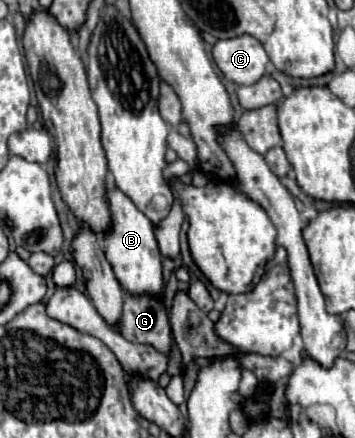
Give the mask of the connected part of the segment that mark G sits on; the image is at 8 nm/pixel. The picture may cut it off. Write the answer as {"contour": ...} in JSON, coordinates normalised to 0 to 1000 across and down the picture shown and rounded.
{"contour":[[[355,671],[344,699],[338,763],[366,781],[428,785],[451,804],[479,804],[479,740],[456,680],[423,671]]]}

